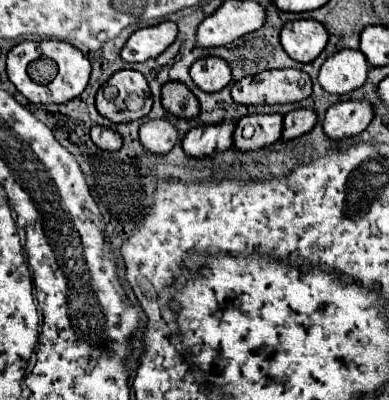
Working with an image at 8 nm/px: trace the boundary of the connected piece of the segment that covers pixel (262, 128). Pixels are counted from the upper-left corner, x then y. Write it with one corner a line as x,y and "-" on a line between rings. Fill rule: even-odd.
250,114
238,120
234,130
234,146
236,148
262,148
262,144
272,144
282,138
284,128
284,116
282,114
-
244,126
254,126
254,134
250,138
244,138
242,130

